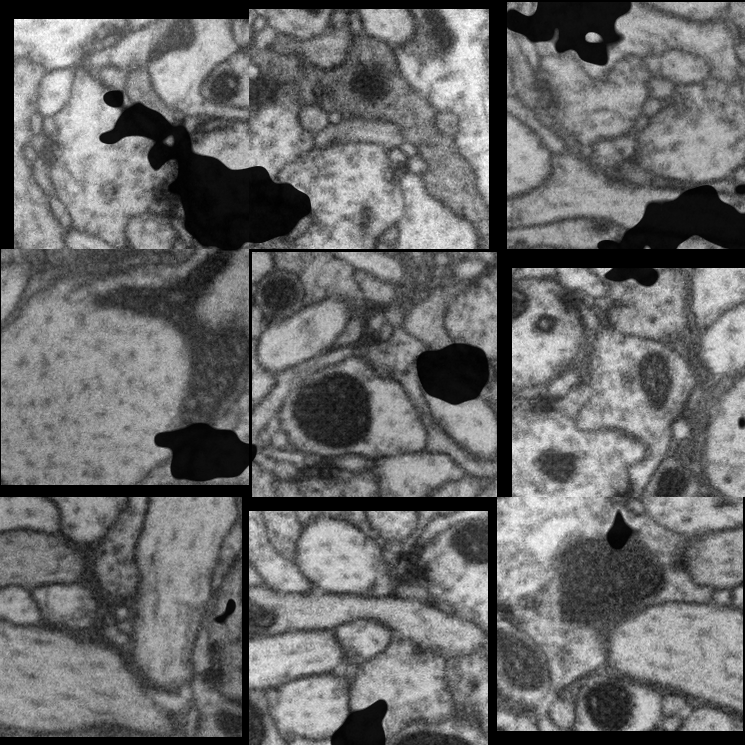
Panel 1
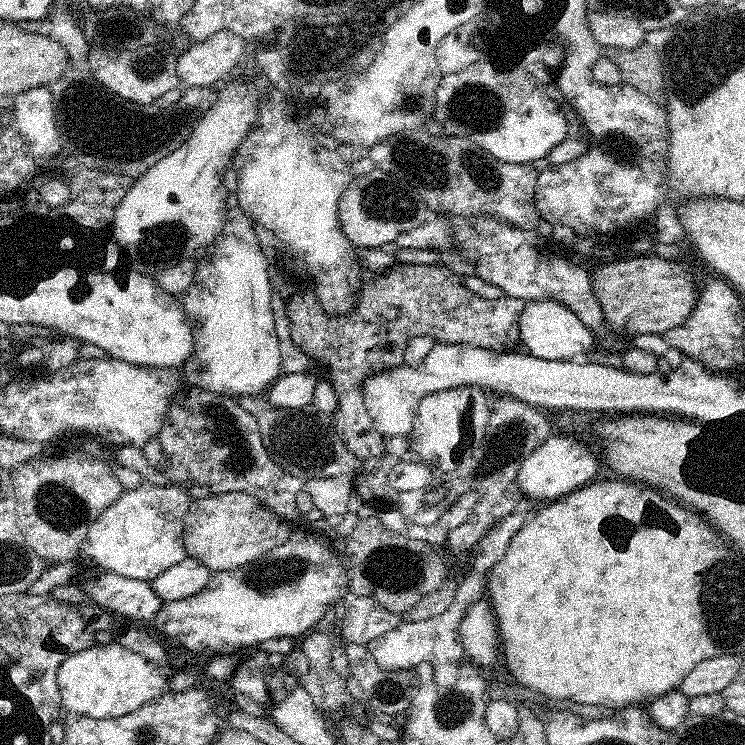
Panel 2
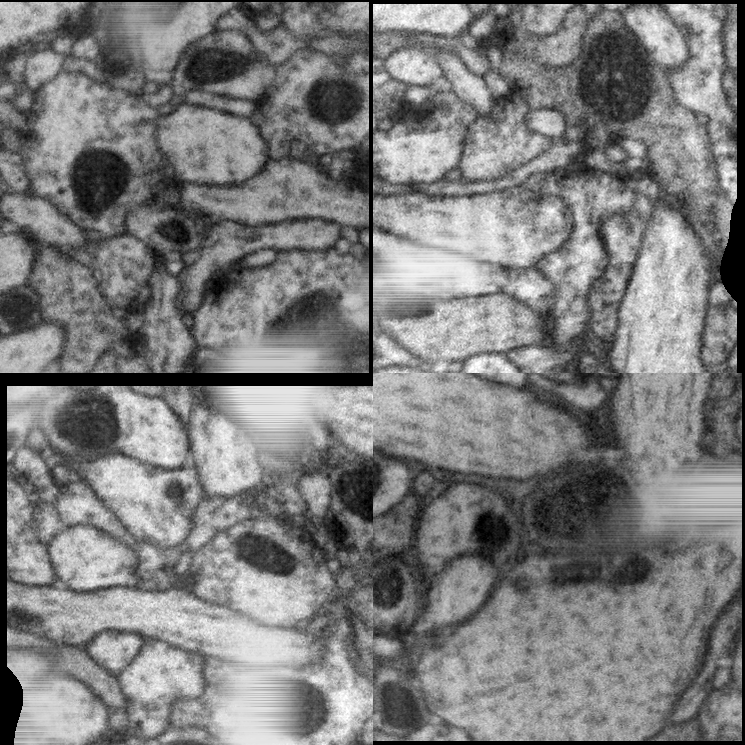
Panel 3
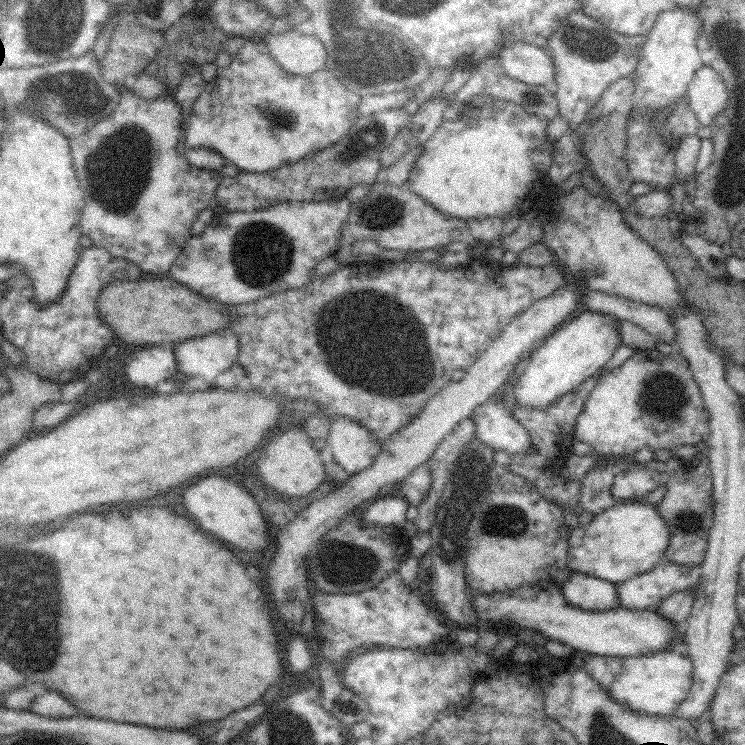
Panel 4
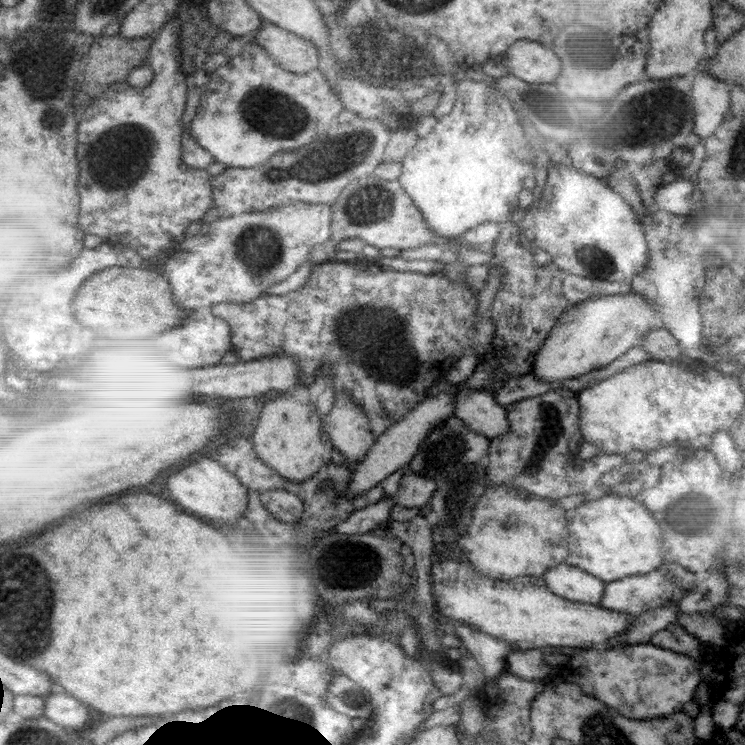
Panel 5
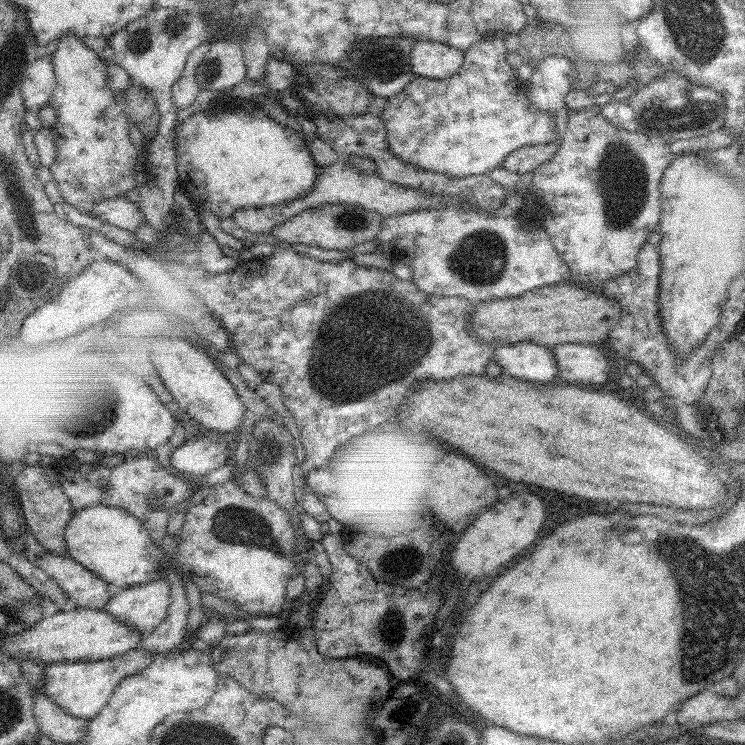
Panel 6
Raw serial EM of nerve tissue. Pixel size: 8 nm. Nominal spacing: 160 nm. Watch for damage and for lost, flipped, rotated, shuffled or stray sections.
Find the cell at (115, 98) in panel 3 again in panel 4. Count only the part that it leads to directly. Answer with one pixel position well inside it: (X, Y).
(669, 57)

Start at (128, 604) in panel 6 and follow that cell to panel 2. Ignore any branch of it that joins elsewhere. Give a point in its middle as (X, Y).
(182, 581)

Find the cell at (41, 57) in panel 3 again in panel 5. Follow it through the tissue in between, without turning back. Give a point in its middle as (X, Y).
(710, 98)

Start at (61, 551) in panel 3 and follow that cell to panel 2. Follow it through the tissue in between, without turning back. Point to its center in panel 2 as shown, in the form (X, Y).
(142, 534)

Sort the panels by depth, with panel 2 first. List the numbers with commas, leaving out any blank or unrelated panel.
2, 5, 4, 6, 1, 3

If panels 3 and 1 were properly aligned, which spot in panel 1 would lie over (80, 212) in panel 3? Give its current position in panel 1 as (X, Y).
(97, 229)

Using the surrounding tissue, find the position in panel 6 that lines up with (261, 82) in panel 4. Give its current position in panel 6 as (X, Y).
(483, 82)

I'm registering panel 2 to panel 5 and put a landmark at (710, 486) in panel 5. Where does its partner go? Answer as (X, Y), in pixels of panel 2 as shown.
(34, 486)

